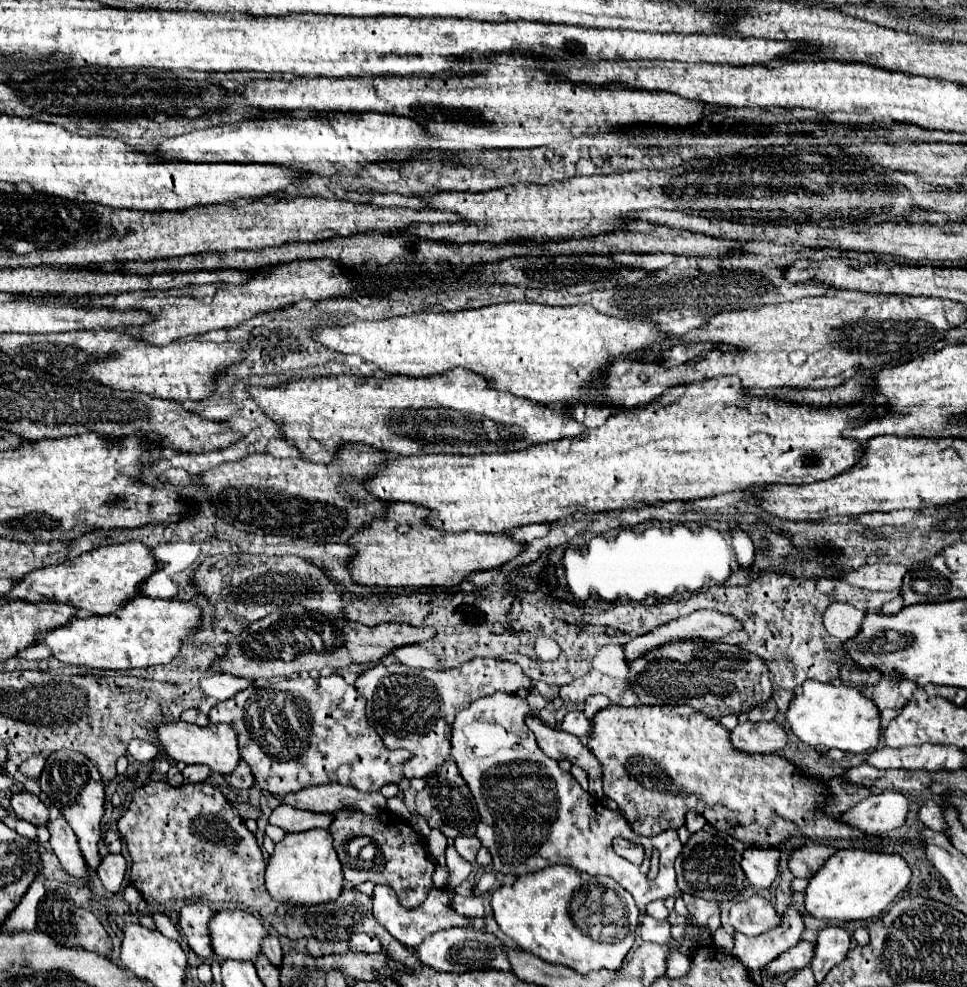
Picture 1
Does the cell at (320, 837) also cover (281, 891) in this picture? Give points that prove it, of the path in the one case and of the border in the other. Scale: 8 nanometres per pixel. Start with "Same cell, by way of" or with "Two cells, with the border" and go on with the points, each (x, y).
Same cell, by way of (288, 882)

